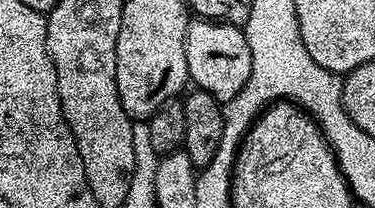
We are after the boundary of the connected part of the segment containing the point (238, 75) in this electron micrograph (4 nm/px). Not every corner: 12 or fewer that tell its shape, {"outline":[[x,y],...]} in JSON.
{"outline":[[187,25],[188,80],[222,104],[245,89],[244,28]]}

